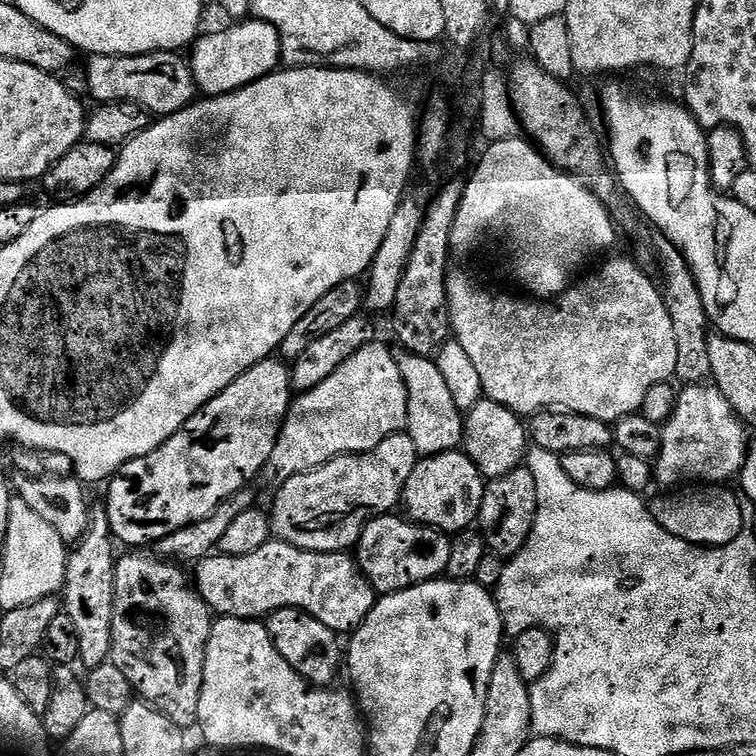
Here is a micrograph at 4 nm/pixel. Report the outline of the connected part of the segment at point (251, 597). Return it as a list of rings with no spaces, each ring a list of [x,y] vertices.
[[[275,538],[254,554],[213,554],[195,568],[195,590],[217,617],[260,620],[274,610],[297,608],[314,614],[318,622],[326,622],[337,634],[351,634],[378,599],[376,589],[348,552],[311,552]]]

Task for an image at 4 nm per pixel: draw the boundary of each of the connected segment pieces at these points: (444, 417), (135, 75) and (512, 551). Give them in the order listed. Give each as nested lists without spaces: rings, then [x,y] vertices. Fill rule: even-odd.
[[[403,346],[393,347],[392,357],[398,363],[399,373],[402,374],[406,386],[406,434],[414,442],[417,453],[436,455],[459,449],[464,437],[464,414],[454,400],[439,363],[431,357],[420,356]]]
[[[147,52],[137,56],[89,55],[82,80],[96,104],[122,102],[148,109],[153,117],[173,116],[197,99],[198,89],[191,63],[174,52]]]
[[[526,466],[510,470],[510,474],[497,480],[487,481],[478,517],[478,531],[484,535],[489,552],[511,558],[520,553],[522,546],[526,546],[530,538],[530,530],[534,526],[538,506],[536,490],[534,474],[530,474]]]

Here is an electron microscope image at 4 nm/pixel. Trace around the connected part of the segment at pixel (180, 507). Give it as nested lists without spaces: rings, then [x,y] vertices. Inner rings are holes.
[[[269,358],[258,362],[254,366],[250,366],[250,370],[246,370],[246,374],[242,374],[234,382],[230,382],[230,386],[226,390],[222,390],[222,394],[218,394],[210,401],[202,410],[198,410],[182,425],[162,446],[158,446],[158,450],[154,450],[150,454],[146,454],[142,458],[134,458],[128,464],[123,464],[120,471],[107,481],[108,501],[106,507],[108,517],[110,518],[110,526],[112,527],[112,535],[121,545],[132,544],[128,546],[152,546],[156,541],[166,538],[170,534],[174,534],[174,530],[182,530],[182,526],[190,526],[194,522],[202,522],[202,518],[206,518],[221,504],[226,498],[230,498],[234,494],[245,491],[249,487],[248,484],[263,468],[269,467],[272,455],[274,454],[274,446],[280,437],[280,431],[284,425],[284,420],[288,416],[288,407],[294,399],[294,389],[292,386],[292,374],[289,365],[279,358]]]

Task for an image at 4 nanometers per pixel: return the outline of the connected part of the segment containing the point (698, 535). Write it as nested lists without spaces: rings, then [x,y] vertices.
[[[688,486],[683,490],[672,490],[664,494],[668,496],[653,495],[651,497],[653,500],[650,500],[652,517],[658,522],[658,526],[662,526],[662,530],[666,530],[666,534],[674,538],[682,538],[691,544],[699,544],[701,548],[726,546],[734,542],[738,534],[746,531],[743,508],[745,505],[741,497],[728,488],[731,487]]]

